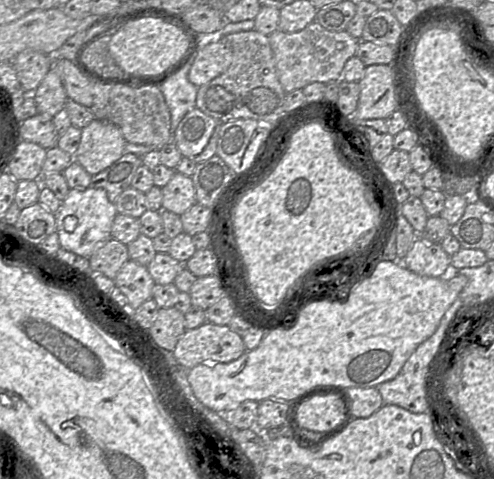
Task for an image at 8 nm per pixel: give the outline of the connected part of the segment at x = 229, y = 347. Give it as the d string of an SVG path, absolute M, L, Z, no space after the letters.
M206 321L195 329L186 330L177 342L173 355L181 366L192 369L205 361L228 363L238 359L245 352L243 337L232 331L228 325L216 325Z

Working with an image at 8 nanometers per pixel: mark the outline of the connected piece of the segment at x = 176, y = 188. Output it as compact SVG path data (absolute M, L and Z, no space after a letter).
M175 172L168 184L162 188L162 196L162 209L179 216L197 203L192 178L180 172Z

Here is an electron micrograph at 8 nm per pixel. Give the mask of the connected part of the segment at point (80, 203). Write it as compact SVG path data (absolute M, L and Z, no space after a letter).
M87 187L70 189L55 214L56 232L60 248L76 255L89 258L102 244L111 238L112 224L118 211L110 202L103 188Z

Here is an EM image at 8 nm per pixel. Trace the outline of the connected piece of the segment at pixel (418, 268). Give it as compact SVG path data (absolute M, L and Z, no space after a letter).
M419 236L403 260L398 262L420 276L440 277L453 272L450 271L451 256L444 251L441 244L424 241Z

